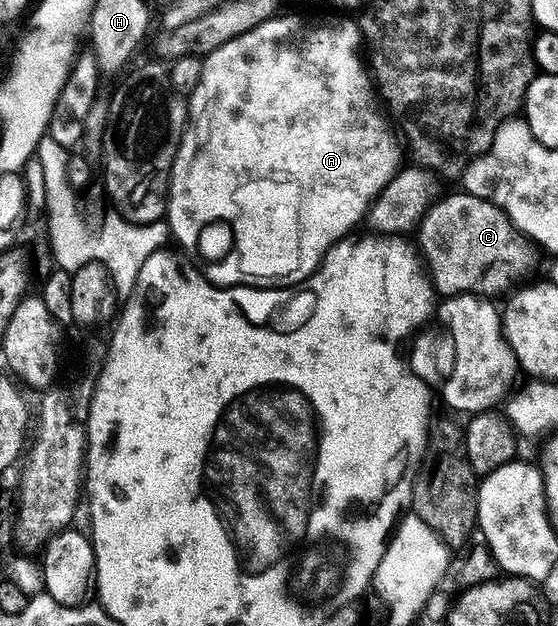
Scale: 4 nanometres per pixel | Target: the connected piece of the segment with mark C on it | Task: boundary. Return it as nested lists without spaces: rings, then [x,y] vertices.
[[[467,192],[459,193],[433,201],[418,223],[418,253],[426,273],[435,293],[440,296],[503,295],[513,285],[512,278],[526,273],[535,264],[537,247],[517,230],[502,208],[487,198]]]

